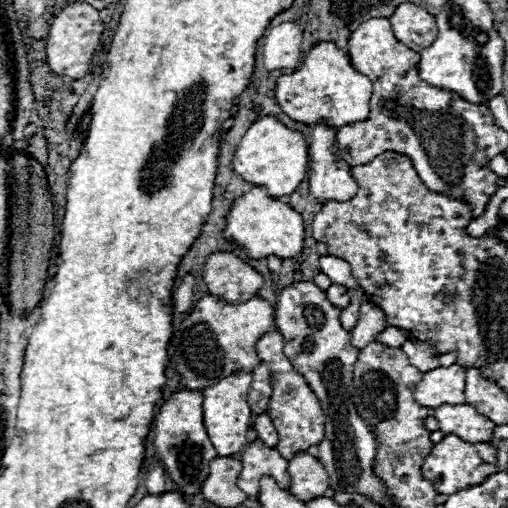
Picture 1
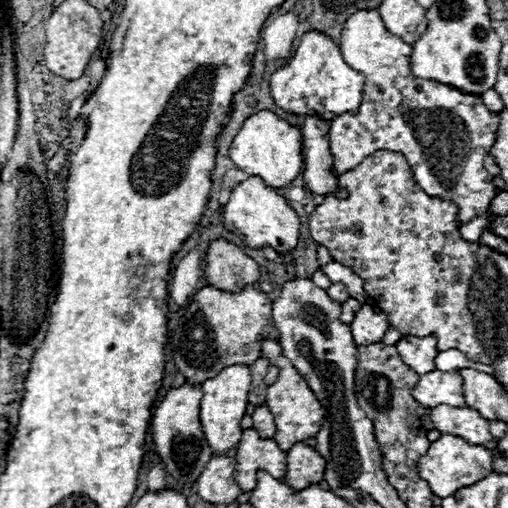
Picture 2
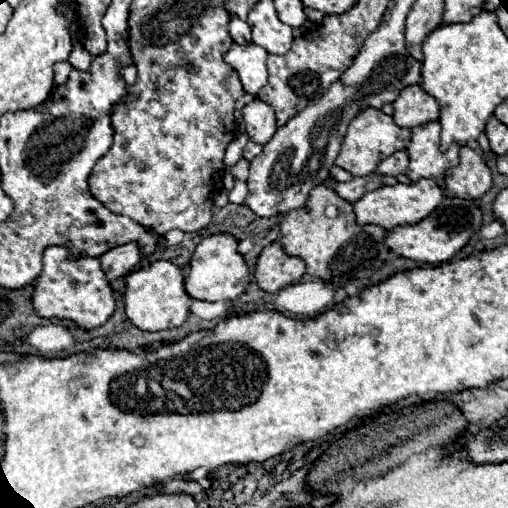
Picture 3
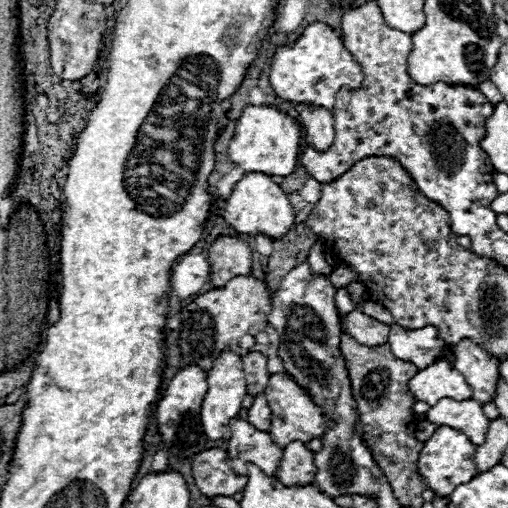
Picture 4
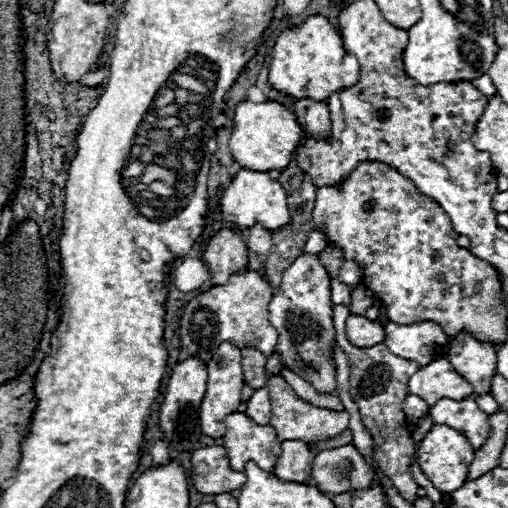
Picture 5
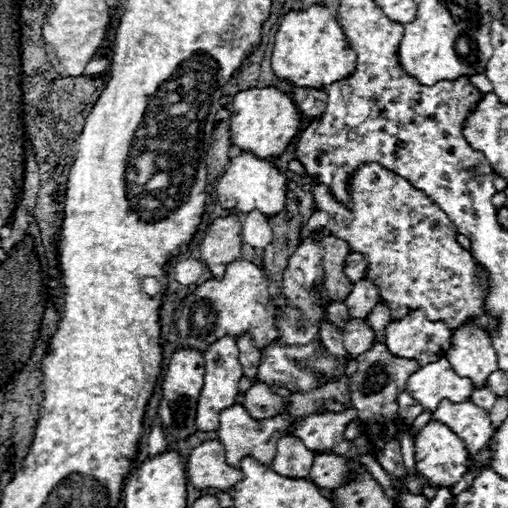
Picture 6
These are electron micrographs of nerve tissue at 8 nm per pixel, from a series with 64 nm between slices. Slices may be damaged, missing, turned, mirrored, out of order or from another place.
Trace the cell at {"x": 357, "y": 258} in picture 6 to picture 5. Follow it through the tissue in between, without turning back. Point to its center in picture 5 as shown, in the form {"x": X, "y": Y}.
{"x": 351, "y": 273}

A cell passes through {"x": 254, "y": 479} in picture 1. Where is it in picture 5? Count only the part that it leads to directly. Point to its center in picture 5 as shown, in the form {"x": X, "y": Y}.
{"x": 245, "y": 441}

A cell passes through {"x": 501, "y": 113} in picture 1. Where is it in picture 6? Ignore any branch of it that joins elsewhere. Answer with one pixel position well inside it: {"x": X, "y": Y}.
{"x": 481, "y": 81}

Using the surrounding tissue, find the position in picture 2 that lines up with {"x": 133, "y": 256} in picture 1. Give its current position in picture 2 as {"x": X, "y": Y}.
{"x": 132, "y": 252}

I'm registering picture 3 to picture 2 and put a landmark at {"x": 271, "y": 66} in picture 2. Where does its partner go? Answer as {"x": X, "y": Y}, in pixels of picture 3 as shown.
{"x": 89, "y": 329}

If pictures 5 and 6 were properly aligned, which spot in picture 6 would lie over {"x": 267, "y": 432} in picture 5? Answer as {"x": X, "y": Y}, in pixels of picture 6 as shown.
{"x": 266, "y": 431}

